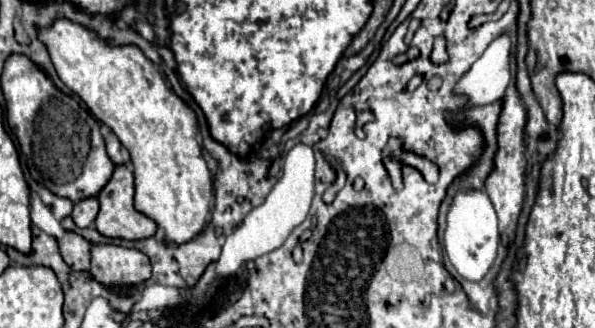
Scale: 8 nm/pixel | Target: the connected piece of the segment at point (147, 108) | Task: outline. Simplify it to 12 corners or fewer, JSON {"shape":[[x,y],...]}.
{"shape":[[37,27],[61,81],[131,155],[171,243],[207,225],[195,113],[137,45]]}

